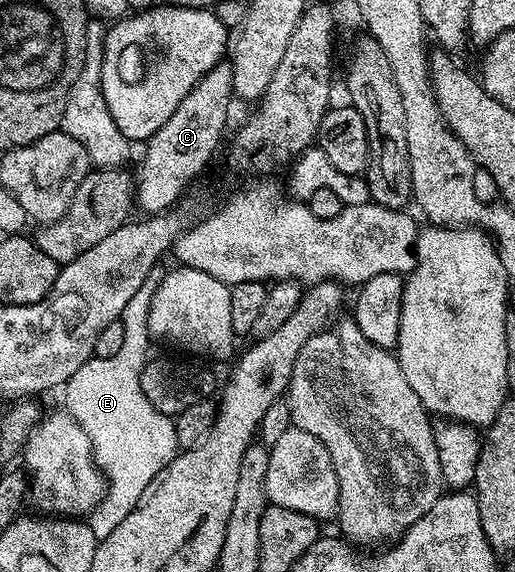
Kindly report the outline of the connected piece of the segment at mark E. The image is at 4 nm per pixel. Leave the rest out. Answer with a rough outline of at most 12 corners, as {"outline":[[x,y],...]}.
{"outline":[[124,343],[66,382],[106,495],[108,537],[174,460],[174,419],[140,373],[152,343]]}

